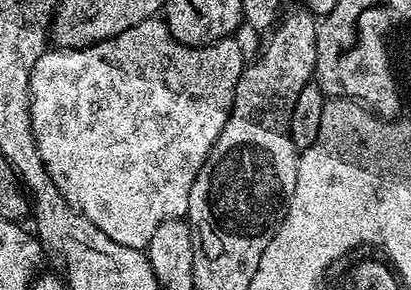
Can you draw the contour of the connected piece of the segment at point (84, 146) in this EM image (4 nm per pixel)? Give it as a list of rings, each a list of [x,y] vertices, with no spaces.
[[[155,16],[136,24],[136,28],[128,28],[128,32],[120,32],[108,40],[93,42],[91,46],[82,46],[79,50],[47,49],[40,60],[36,60],[30,73],[30,123],[40,160],[70,206],[92,220],[92,224],[96,224],[96,228],[100,228],[100,232],[104,232],[108,240],[116,240],[116,244],[124,248],[145,250],[156,228],[160,228],[164,220],[187,217],[186,209],[192,184],[206,162],[206,157],[212,152],[220,132],[224,132],[224,124],[234,103],[234,89],[244,69],[242,46],[236,39],[237,37],[231,36],[213,42],[210,46],[185,46],[172,37],[165,21]]]

